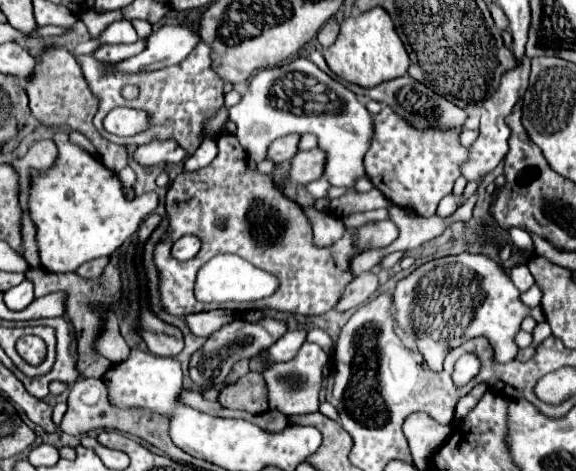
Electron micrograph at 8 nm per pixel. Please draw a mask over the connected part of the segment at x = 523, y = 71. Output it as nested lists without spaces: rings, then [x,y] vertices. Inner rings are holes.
[[[525,56],[521,66],[509,70],[501,84],[499,84],[499,90],[495,92],[495,96],[491,100],[487,100],[481,108],[481,128],[479,128],[479,136],[477,140],[469,146],[469,158],[461,164],[461,176],[467,180],[467,182],[473,182],[473,180],[481,180],[485,178],[489,172],[495,170],[495,166],[503,160],[505,152],[507,152],[507,140],[509,140],[509,126],[505,124],[505,118],[509,116],[509,112],[513,110],[513,106],[517,104],[517,100],[525,94],[525,88],[527,88],[527,82],[529,82],[529,64],[531,60]]]

